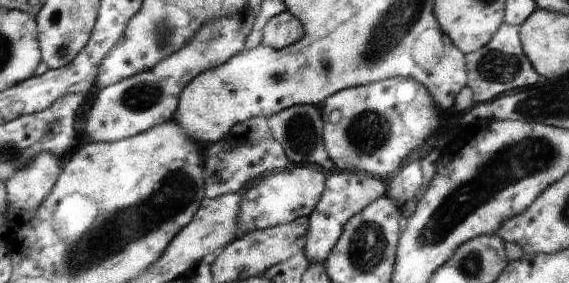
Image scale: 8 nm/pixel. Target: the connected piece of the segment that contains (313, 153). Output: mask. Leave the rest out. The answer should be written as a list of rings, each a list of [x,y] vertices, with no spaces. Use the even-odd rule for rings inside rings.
[[[295,105],[267,119],[270,136],[281,144],[290,164],[313,164],[323,170],[336,170],[324,146],[324,121],[318,106]]]

